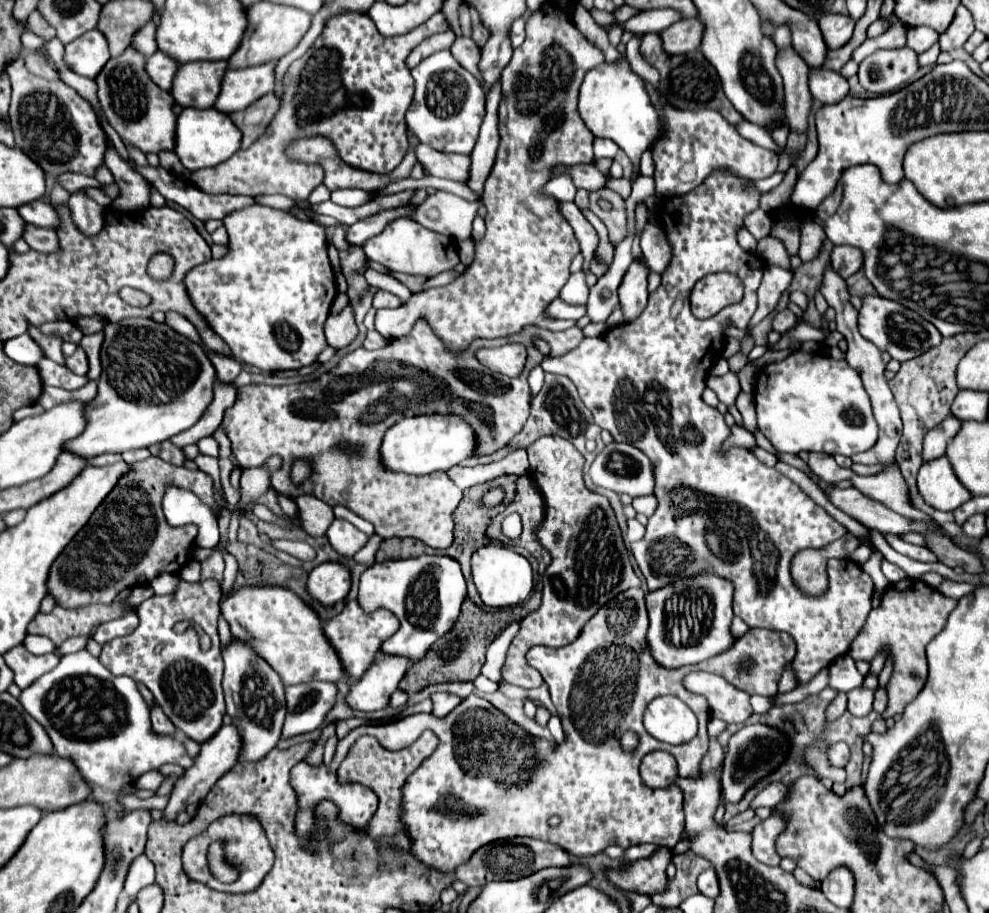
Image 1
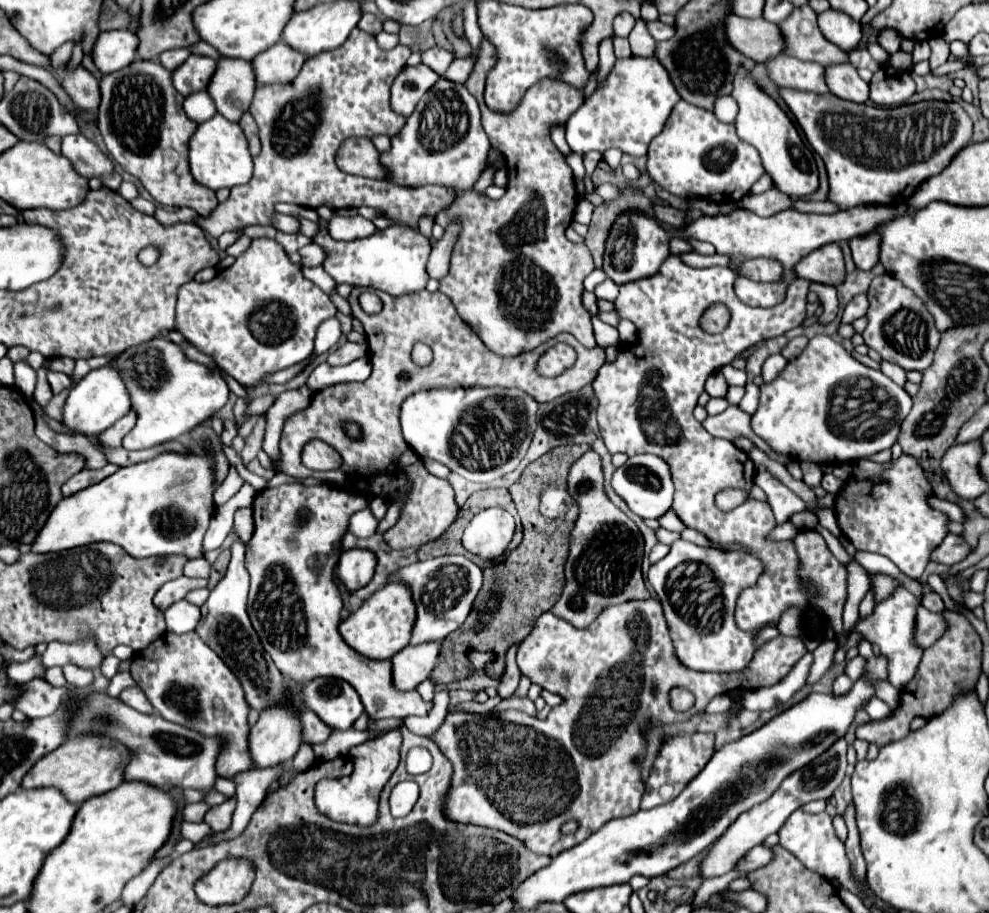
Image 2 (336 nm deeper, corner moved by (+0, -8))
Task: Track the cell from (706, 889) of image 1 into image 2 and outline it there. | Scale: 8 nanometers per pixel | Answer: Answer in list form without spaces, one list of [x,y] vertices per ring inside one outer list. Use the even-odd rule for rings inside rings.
[[[755,846],[755,848],[739,862],[737,870],[743,872],[743,874],[749,874],[749,872],[761,868],[761,866],[767,866],[767,864],[773,860],[773,856],[775,856],[773,848],[769,848],[769,846]]]

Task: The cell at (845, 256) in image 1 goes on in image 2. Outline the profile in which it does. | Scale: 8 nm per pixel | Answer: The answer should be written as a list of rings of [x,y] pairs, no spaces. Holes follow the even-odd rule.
[[[877,232],[857,236],[857,238],[853,238],[849,242],[855,266],[859,270],[871,270],[877,264],[877,260],[879,260],[879,244],[881,244],[881,238],[879,238]]]

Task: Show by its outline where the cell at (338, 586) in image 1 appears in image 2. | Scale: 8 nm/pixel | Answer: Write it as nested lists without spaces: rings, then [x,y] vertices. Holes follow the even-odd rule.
[[[353,548],[345,550],[337,564],[337,578],[347,586],[349,592],[355,592],[369,584],[377,566],[377,558],[371,550]]]

